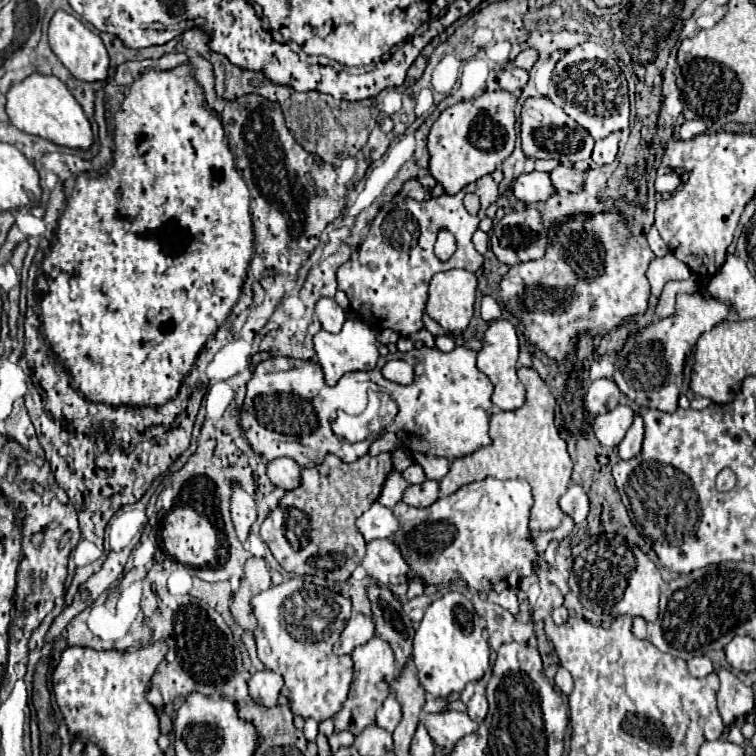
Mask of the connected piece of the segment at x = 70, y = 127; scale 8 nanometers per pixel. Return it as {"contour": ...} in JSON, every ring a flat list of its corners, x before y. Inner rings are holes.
{"contour":[[32,74,26,80,14,84,6,94,6,112,18,130,46,138,58,146,90,150,90,146,94,144,92,126,84,110,80,108,76,98,68,92,64,82,60,82,54,76]]}

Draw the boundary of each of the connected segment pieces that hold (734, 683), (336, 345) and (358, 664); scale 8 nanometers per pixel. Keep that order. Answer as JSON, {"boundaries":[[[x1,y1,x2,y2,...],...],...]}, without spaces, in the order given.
{"boundaries":[[[720,670,720,690,718,690,718,710,726,726,730,726,736,718,752,714,754,710,754,694,752,688,742,684,740,678,730,670]],[[346,320,346,324,342,326,342,330,338,334,330,334,326,330,320,330,314,336,314,348,316,348,316,356,318,362,324,370,324,378,326,384,336,386,336,382,346,374,346,372,356,372,356,370,374,370,380,354,378,354,378,346,376,346,376,332,366,326,362,320]],[[374,636,370,642,358,646,352,652,352,660,354,660,354,672,356,672,356,676,354,676,354,688,350,690,348,700,344,702,342,710,332,720,334,720,334,730,350,730,356,736,366,726,374,724,374,720,376,720,374,714,384,704,384,700,388,698,392,678,396,678,396,674,400,670,396,666,392,648,380,636]]]}

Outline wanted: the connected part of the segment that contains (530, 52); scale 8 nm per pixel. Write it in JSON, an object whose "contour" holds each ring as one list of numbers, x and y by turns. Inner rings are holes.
{"contour":[[528,48,528,50,524,50,524,52,520,52,520,54,516,56,514,64,520,66,520,68,524,68,524,70,532,70,532,66,536,64,536,60,538,60,538,50]]}

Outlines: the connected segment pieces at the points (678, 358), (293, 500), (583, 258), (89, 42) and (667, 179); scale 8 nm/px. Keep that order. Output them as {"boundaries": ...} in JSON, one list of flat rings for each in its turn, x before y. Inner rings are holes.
{"boundaries":[[[698,290,694,294,678,294,676,312,672,316,660,318,636,334,630,334,618,352,614,364,614,382,618,384,620,392,644,408,656,408,662,412,676,410,678,398,682,394,684,364,698,338,706,330,712,330,716,324,730,320,734,314,736,312,732,304,708,296,704,290]],[[388,452,378,456,366,454,352,464,326,456,322,464,304,468,302,484,286,492,278,508,260,526,260,534,280,566,298,576,324,576,334,582,348,580,366,550,366,540,356,528,356,518,378,500,390,472,392,458]],[[598,214,594,218,576,216,566,222,556,236,552,236,552,244,546,250,546,256,532,262,516,264,508,270,500,284,500,294,506,308,524,324,524,336,530,344,536,344,544,354,560,362,566,352,574,348,576,334,594,330,596,336,618,326,622,320,632,318,636,314,644,314,648,308,650,286,646,280,646,268,654,260,654,252,650,250,644,236,632,236,628,226,622,224,622,214]],[[58,10,50,22,48,28,48,40,50,46,54,50,54,54,58,56,58,60,68,68,68,72,82,82,104,82,108,78,108,70,110,70,110,58,106,52,106,46,102,42,102,38,94,32,90,32,90,28,86,28,78,18,74,18,72,14]],[[660,174,660,176,656,178,656,188,661,190,663,188,661,186,665,186,665,192,673,193,680,183,680,177,672,176,672,174]]]}

